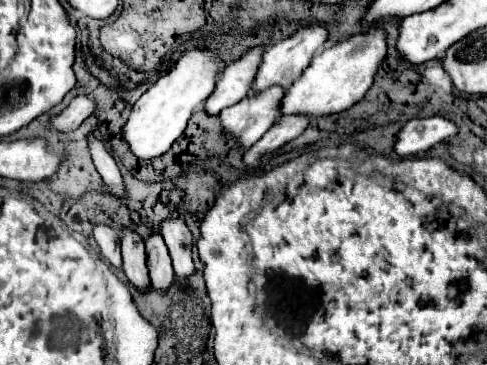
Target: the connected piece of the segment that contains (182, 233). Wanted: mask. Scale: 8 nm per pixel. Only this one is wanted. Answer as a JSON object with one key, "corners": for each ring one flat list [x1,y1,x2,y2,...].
{"corners":[[185,218,175,220,163,220,161,222,161,236,165,238,165,244,169,248,173,268,177,278,183,282,187,276,195,272,193,260,191,260,191,246,193,246,193,234,185,224]]}

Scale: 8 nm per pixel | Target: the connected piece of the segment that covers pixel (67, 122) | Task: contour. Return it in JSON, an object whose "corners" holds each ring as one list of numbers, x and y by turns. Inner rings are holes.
{"corners":[[81,94,81,96,77,96,77,98,73,98,71,104,69,104,59,116,55,116,55,118,51,120,51,126,53,126,55,130,59,130,59,132,71,132,71,130,75,130,87,116,91,116,91,114,95,112,95,108,97,108,97,104,95,104,89,96]]}

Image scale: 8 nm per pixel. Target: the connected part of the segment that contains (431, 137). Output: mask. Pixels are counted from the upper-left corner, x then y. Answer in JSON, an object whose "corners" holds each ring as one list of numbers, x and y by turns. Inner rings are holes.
{"corners":[[443,116,415,118,415,120,409,120,403,124,393,150,399,156,413,156,421,150,435,146,437,142,445,142,445,140,457,136,457,132,459,132,457,124]]}

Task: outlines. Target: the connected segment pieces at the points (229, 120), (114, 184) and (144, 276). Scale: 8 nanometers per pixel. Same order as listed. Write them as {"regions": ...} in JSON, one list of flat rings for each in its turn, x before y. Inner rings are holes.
{"regions":[[[269,86,261,92,247,94,243,100,219,114,223,130,237,138,245,150,251,148,257,140,261,140,261,134,267,132,267,126,275,122,283,96,283,86]],[[93,132,87,138,89,138,89,152,91,152,97,172,101,174,103,182,109,186,111,194,117,198,123,198,125,186,123,186,123,180,121,180,121,174,119,174,119,168,117,168,113,156,105,150,105,142,101,142]],[[131,228,121,230,121,254,123,254,123,272,129,282,135,284,141,292,149,288,149,272,145,264,145,244,143,238]]]}

